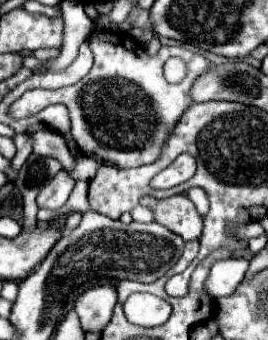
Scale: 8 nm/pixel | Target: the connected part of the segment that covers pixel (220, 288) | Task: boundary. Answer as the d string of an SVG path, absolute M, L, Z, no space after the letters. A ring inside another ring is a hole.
M228 258L228 260L214 262L210 276L206 280L206 292L212 298L222 298L222 296L234 294L234 290L242 282L246 270L248 270L248 260L242 260L242 258Z

